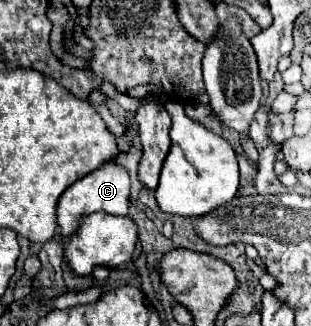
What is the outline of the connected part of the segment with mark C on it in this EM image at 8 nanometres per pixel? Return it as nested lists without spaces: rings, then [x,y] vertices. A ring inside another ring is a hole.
[[[108,162],[108,164],[100,166],[98,170],[90,172],[88,176],[80,178],[58,200],[58,206],[56,206],[56,220],[58,220],[56,236],[66,238],[66,236],[78,232],[78,224],[82,222],[82,216],[88,216],[88,214],[94,214],[94,212],[128,216],[128,192],[130,192],[128,172],[122,166],[116,166],[114,162]]]

